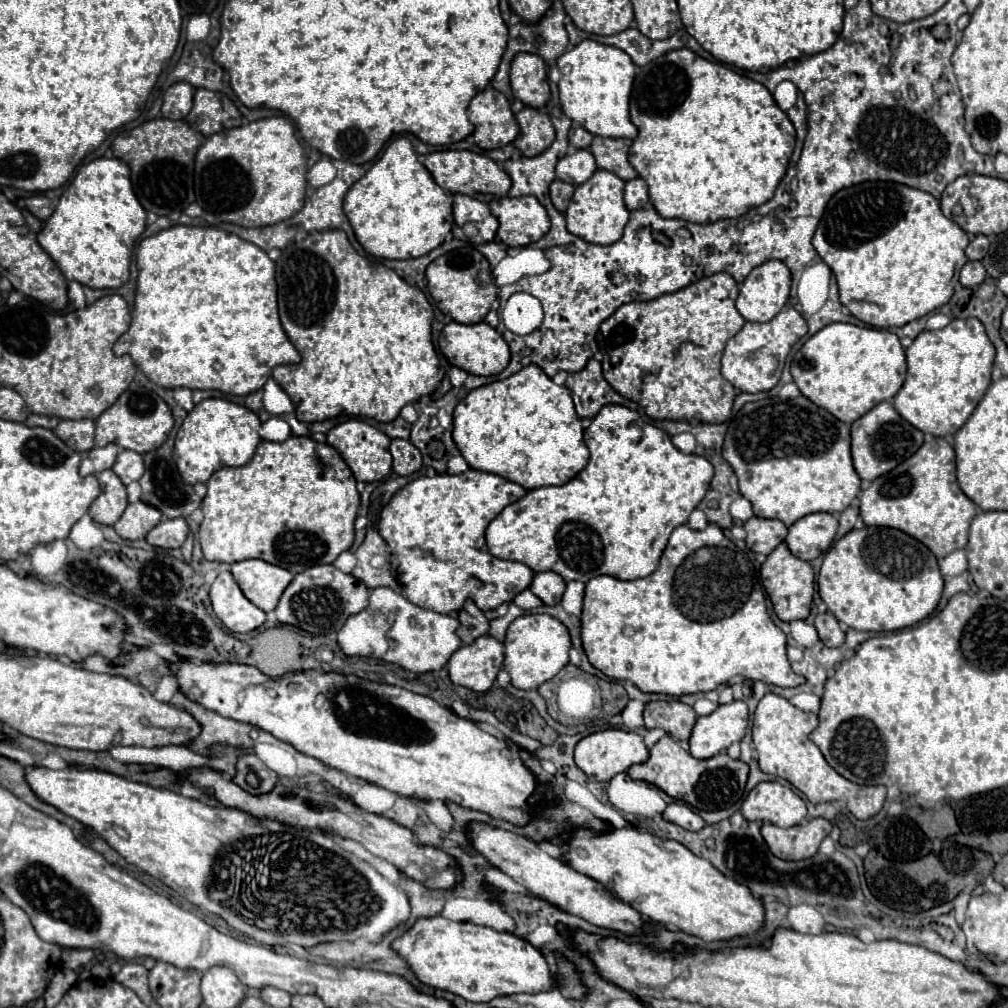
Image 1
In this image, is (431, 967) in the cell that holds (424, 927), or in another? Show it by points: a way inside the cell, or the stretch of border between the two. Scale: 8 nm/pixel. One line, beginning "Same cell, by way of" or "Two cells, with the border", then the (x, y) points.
Same cell, by way of (425, 967)

